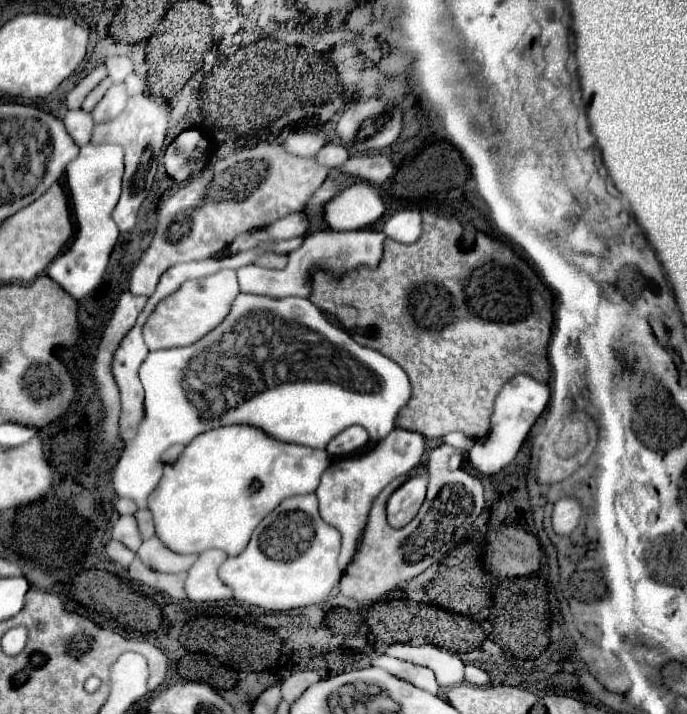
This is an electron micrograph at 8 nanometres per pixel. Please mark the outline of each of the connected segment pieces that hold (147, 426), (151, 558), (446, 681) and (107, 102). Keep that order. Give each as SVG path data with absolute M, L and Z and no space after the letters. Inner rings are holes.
M239 293L231 305L229 315L205 337L201 337L197 343L187 345L187 347L175 347L175 349L161 349L161 351L151 351L147 359L143 361L139 369L139 379L145 387L145 419L139 425L139 441L147 437L147 445L155 445L151 453L163 453L175 443L189 443L193 437L215 429L223 425L253 425L267 433L269 437L283 441L283 443L295 443L295 445L305 445L311 449L325 449L327 443L347 429L349 425L361 425L369 433L371 443L381 441L395 429L395 417L397 413L407 405L409 395L411 395L411 385L407 373L389 357L383 353L363 347L355 343L349 333L325 319L319 307L315 307L309 299L303 297L283 297L283 299L273 299L267 295L251 295L251 293ZM253 311L271 311L277 317L285 321L297 321L299 325L307 327L307 381L297 381L297 383L283 383L265 391L253 393L253 397L241 397L241 399L231 399L231 401L209 401L209 397L191 397L191 389L185 385L185 373L189 369L189 363L193 359L193 353L201 353L209 349L217 339L221 339L223 333L231 331L237 325L237 317L249 315Z
M151 537L151 539L143 541L141 549L137 551L137 557L153 571L181 573L181 571L187 571L195 563L197 555L171 553L165 545L161 545L161 541L157 537Z
M399 643L399 645L389 645L385 649L385 655L429 667L435 673L435 679L441 687L453 687L463 683L463 661L435 645L409 645L409 643Z
M115 83L107 89L105 97L95 105L95 109L91 111L95 123L101 123L101 121L109 121L111 117L115 117L117 113L123 111L123 105L127 103L127 91L125 91L125 85L123 83Z

